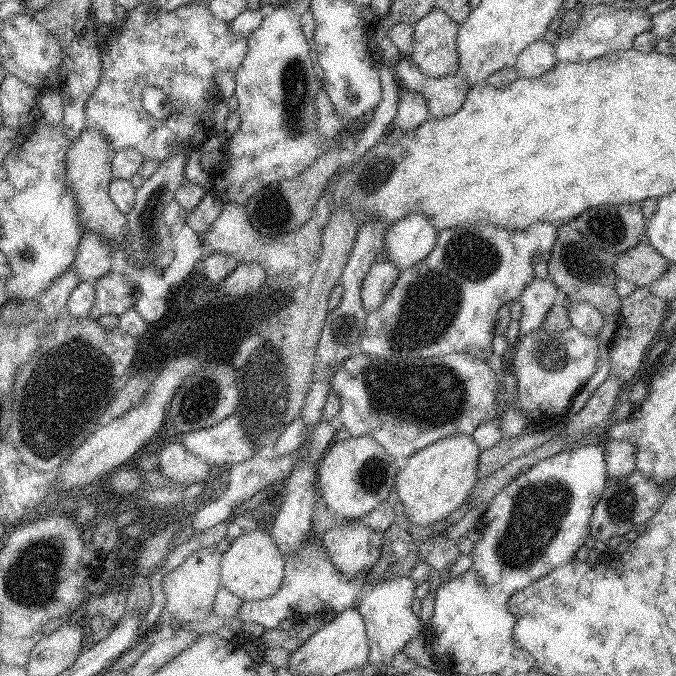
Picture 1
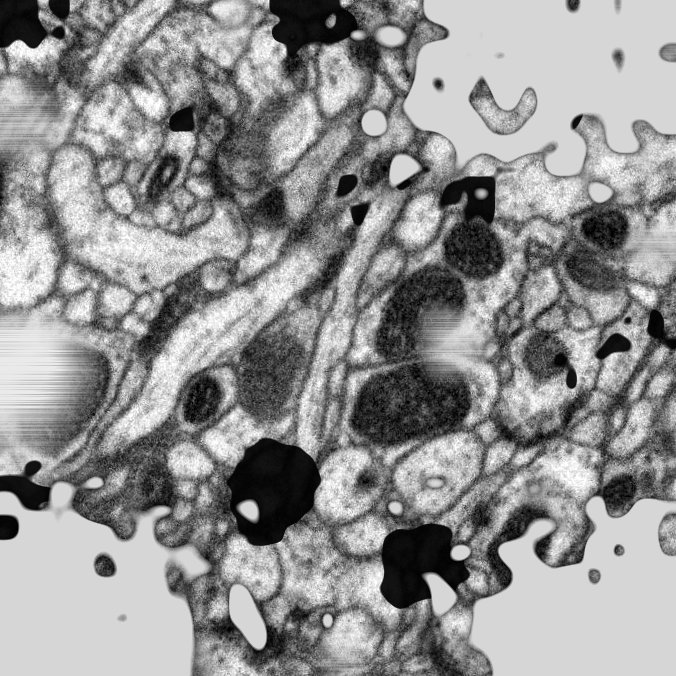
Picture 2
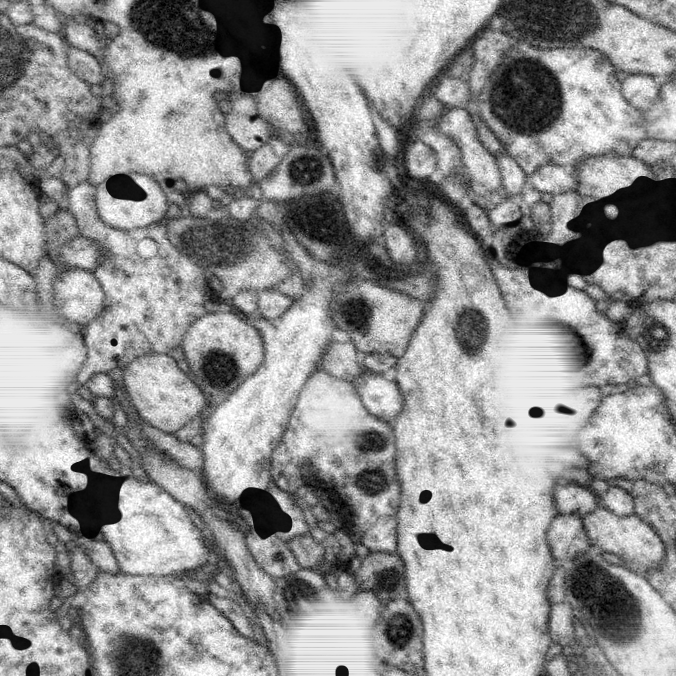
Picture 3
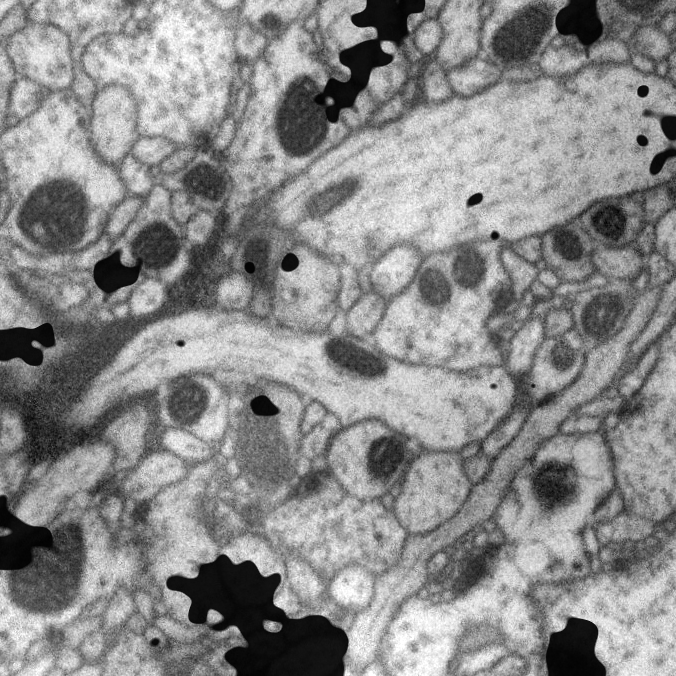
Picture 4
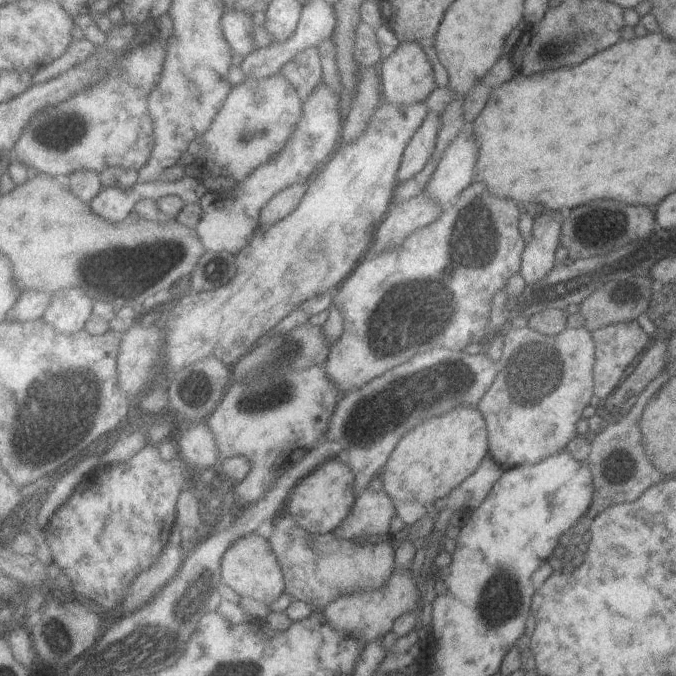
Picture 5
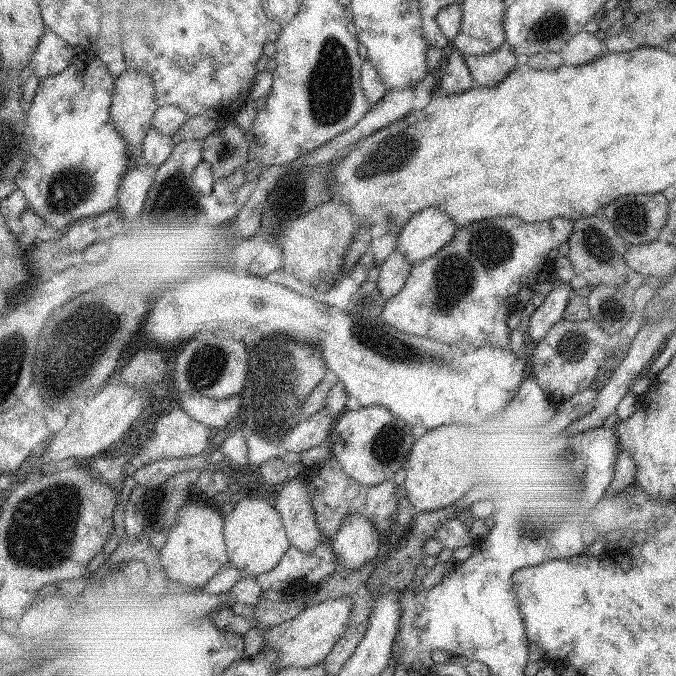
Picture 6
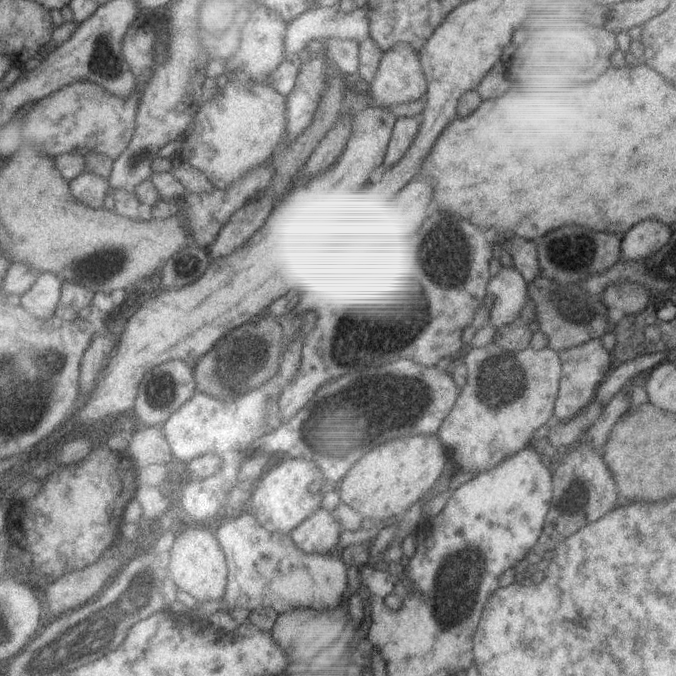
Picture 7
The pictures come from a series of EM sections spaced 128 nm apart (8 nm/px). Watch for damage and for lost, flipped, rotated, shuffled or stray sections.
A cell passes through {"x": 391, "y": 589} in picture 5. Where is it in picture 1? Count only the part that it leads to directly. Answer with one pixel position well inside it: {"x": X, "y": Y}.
{"x": 344, "y": 645}

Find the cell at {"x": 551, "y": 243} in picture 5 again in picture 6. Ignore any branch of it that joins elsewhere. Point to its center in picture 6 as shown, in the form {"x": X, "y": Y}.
{"x": 552, "y": 312}

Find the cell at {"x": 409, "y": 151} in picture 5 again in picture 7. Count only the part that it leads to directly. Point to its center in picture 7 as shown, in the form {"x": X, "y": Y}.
{"x": 406, "y": 128}

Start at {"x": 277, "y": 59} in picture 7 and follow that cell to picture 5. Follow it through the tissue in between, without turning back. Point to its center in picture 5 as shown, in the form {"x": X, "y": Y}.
{"x": 283, "y": 19}

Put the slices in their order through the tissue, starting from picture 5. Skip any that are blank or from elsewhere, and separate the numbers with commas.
5, 7, 2, 1, 6, 4, 3

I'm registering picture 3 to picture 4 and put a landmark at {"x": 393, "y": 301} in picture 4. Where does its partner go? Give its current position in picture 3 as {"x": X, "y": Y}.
{"x": 363, "y": 400}

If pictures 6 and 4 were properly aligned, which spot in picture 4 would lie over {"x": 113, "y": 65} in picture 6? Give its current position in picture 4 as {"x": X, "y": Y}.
{"x": 80, "y": 106}

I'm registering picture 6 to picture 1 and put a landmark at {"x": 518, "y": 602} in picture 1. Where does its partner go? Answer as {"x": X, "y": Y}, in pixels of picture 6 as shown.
{"x": 518, "y": 588}

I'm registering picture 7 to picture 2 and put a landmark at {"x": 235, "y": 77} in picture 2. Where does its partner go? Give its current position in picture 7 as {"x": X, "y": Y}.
{"x": 216, "y": 75}

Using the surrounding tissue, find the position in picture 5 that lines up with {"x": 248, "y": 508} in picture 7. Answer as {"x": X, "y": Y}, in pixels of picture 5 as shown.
{"x": 296, "y": 507}

